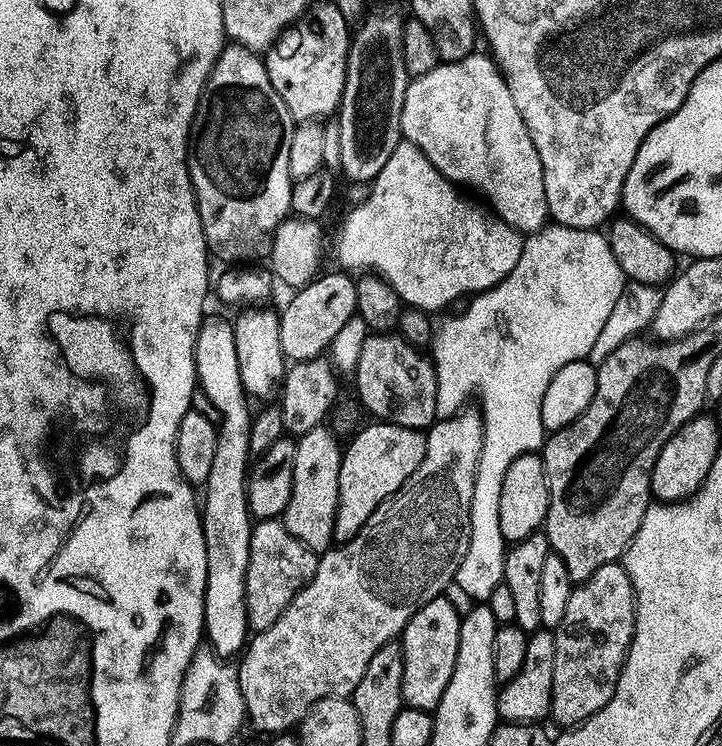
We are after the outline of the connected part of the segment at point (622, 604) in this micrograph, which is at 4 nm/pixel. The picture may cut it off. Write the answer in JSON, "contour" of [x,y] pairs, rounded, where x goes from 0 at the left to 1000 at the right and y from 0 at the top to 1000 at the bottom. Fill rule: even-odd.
{"contour":[[[863,755],[834,759],[794,787],[784,823],[778,823],[778,834],[767,845],[770,881],[762,965],[777,971],[777,977],[812,968],[850,936],[880,838],[881,792]]]}

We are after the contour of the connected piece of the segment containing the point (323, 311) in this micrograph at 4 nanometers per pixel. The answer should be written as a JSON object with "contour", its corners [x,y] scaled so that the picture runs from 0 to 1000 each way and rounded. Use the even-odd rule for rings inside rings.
{"contour":[[[464,362],[439,369],[421,385],[403,393],[404,403],[388,425],[388,462],[399,485],[435,481],[456,471],[458,460],[481,429],[494,422],[493,375],[481,363]],[[450,367],[450,370],[449,370]]]}

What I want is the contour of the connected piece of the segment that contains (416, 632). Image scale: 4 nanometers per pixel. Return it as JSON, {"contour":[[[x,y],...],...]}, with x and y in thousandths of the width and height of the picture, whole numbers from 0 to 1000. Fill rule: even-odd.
{"contour":[[[619,798],[601,802],[582,814],[562,834],[553,854],[557,866],[557,936],[561,945],[573,952],[590,952],[602,956],[612,941],[612,930],[618,930],[618,920],[623,920],[623,903],[629,903],[629,887],[634,887],[634,855],[637,854],[639,816],[632,816],[620,806]]]}

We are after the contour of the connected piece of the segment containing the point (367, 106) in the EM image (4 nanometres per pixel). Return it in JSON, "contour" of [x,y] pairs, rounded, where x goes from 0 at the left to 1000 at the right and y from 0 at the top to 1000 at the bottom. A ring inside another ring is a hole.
{"contour":[[[521,16],[517,21],[514,19],[506,20],[501,31],[492,39],[488,60],[482,64],[479,115],[474,121],[468,160],[474,172],[474,180],[470,181],[474,236],[488,247],[514,248],[521,236],[529,233],[529,223],[535,223],[540,206],[546,206],[548,197],[557,192],[554,174],[557,137],[562,131],[568,106],[562,91],[562,78],[558,72],[561,28],[561,23],[554,23],[548,16]]]}

